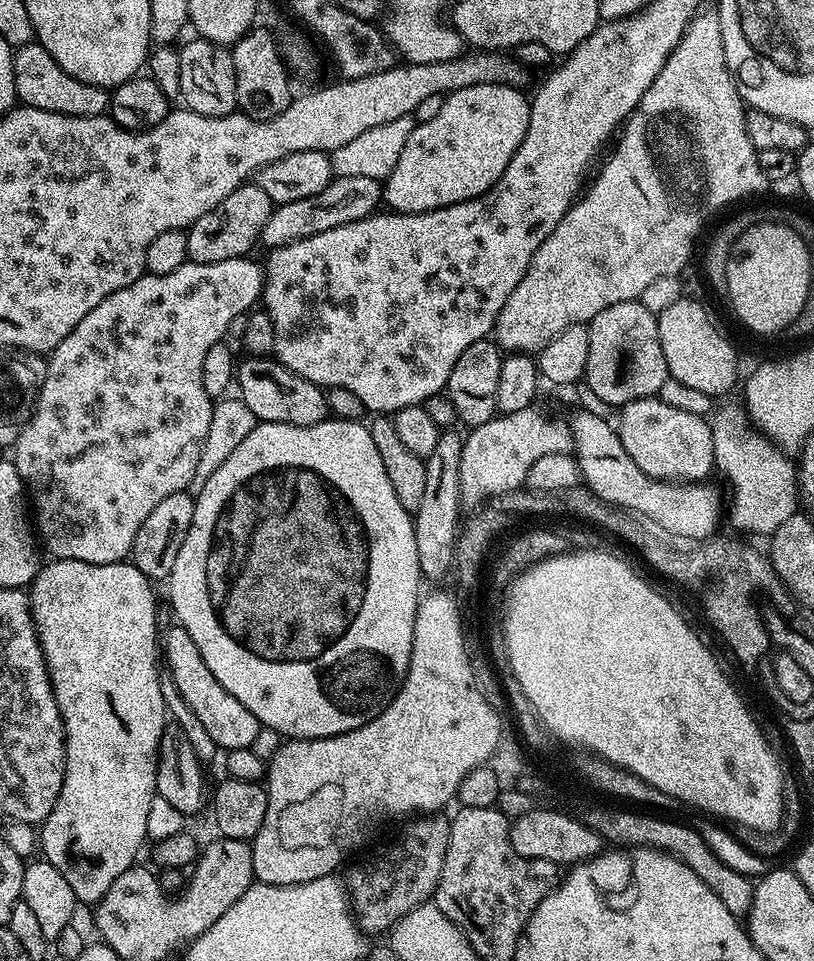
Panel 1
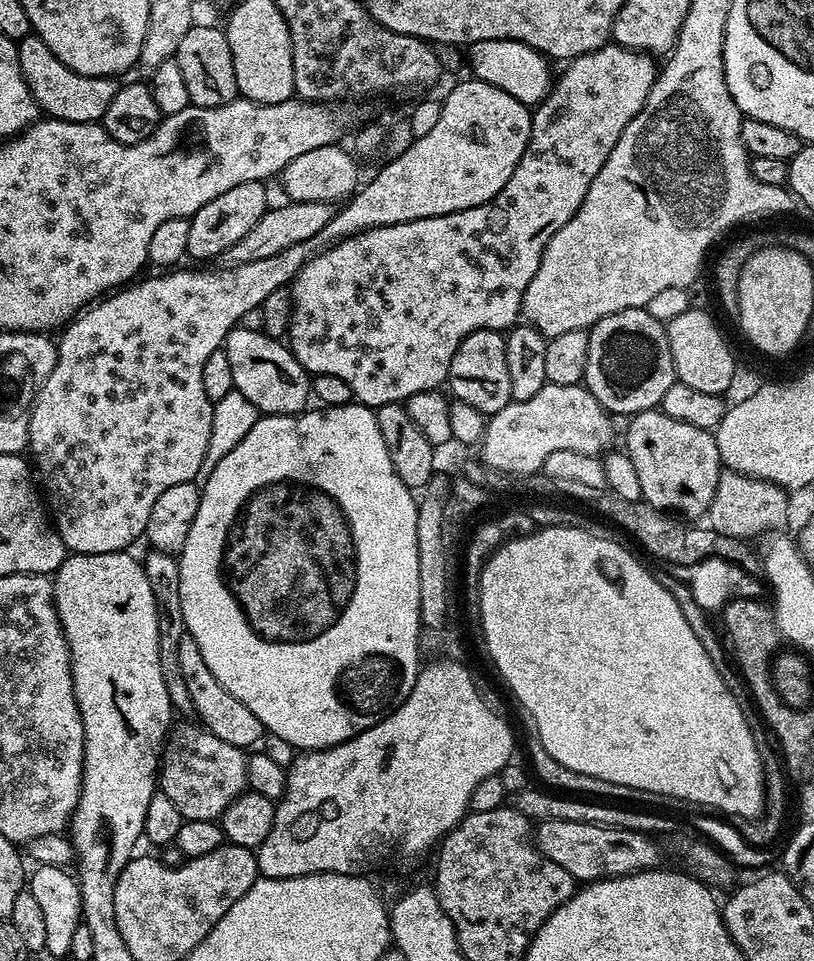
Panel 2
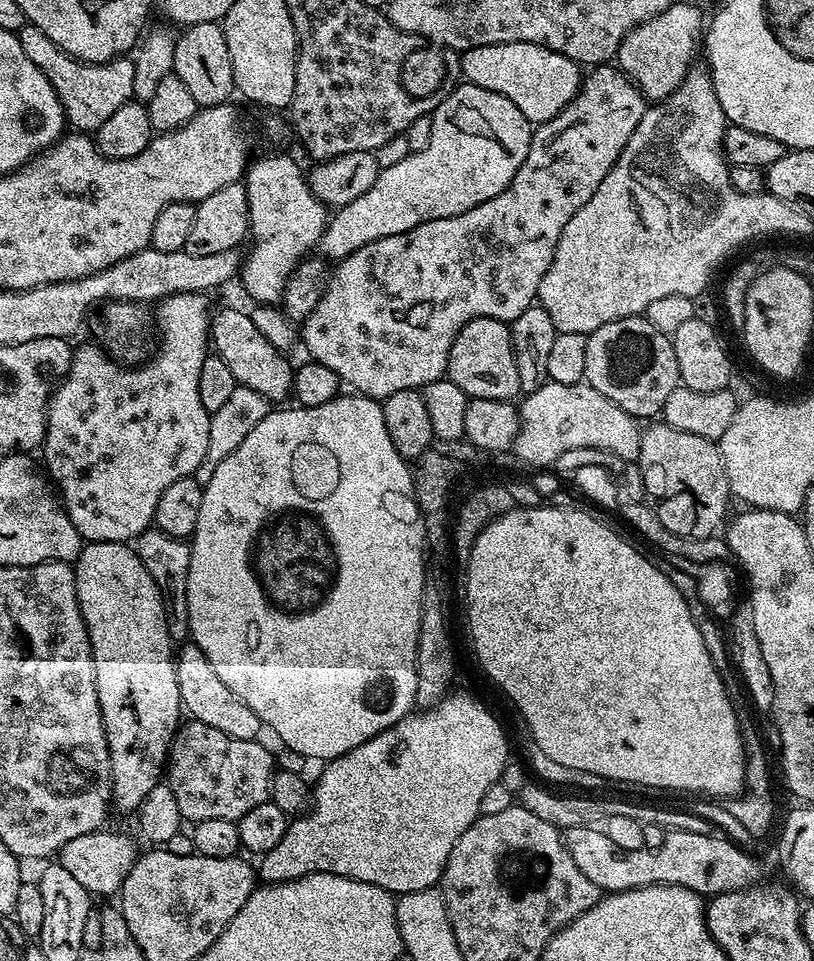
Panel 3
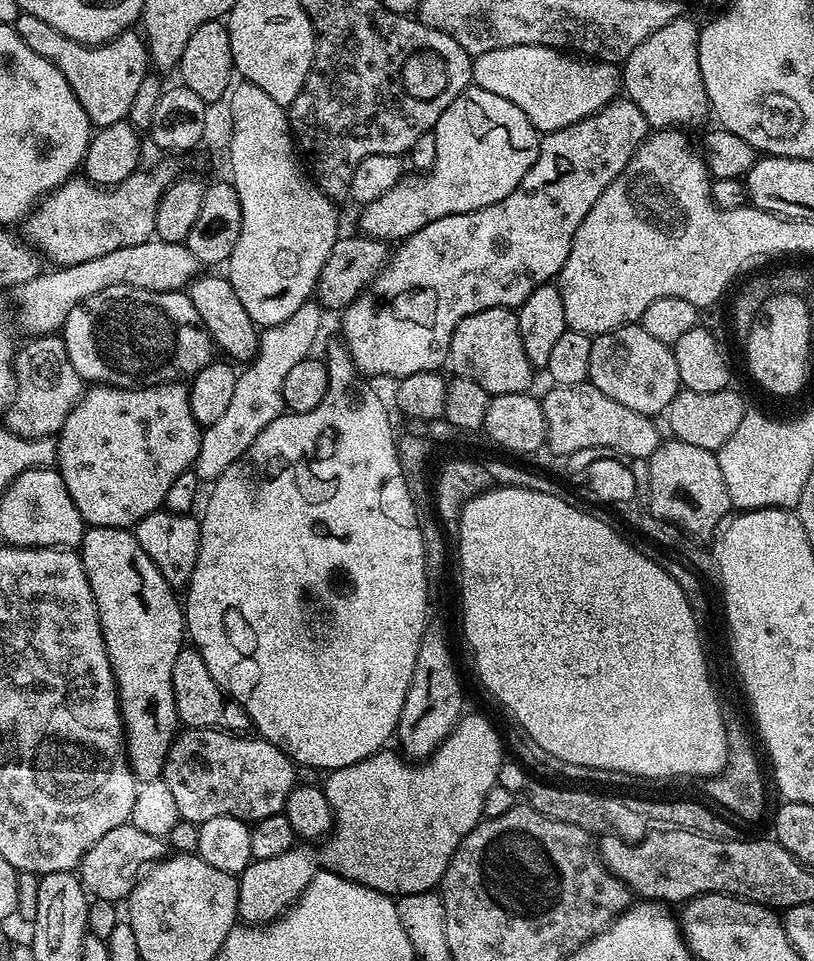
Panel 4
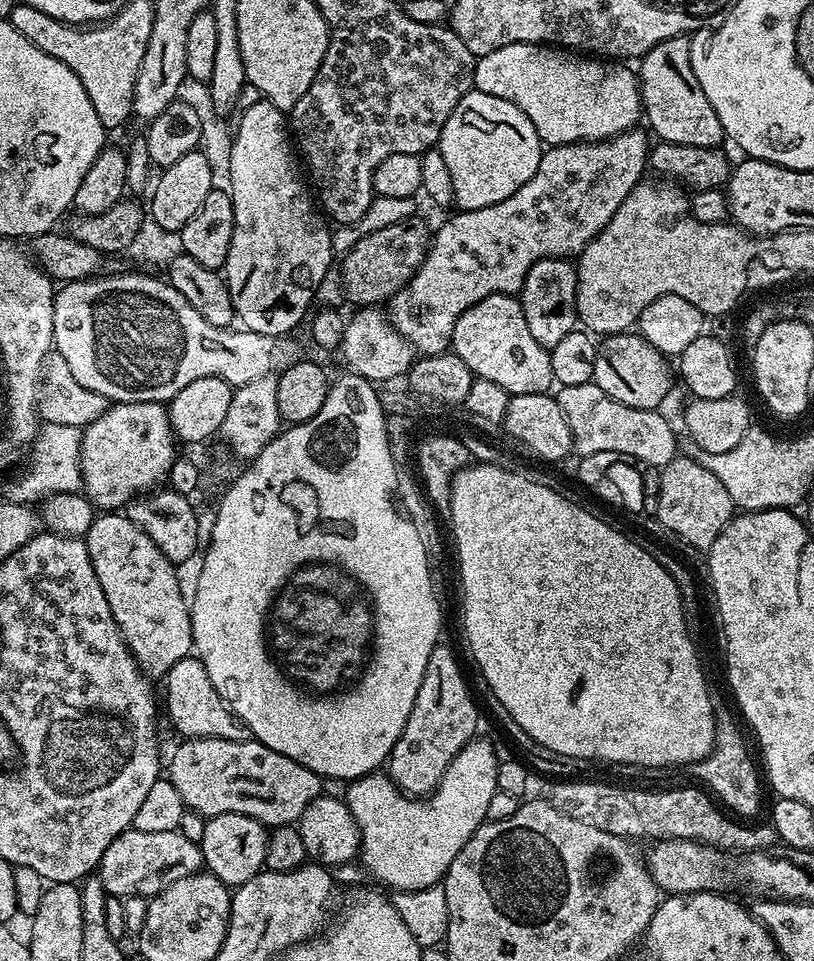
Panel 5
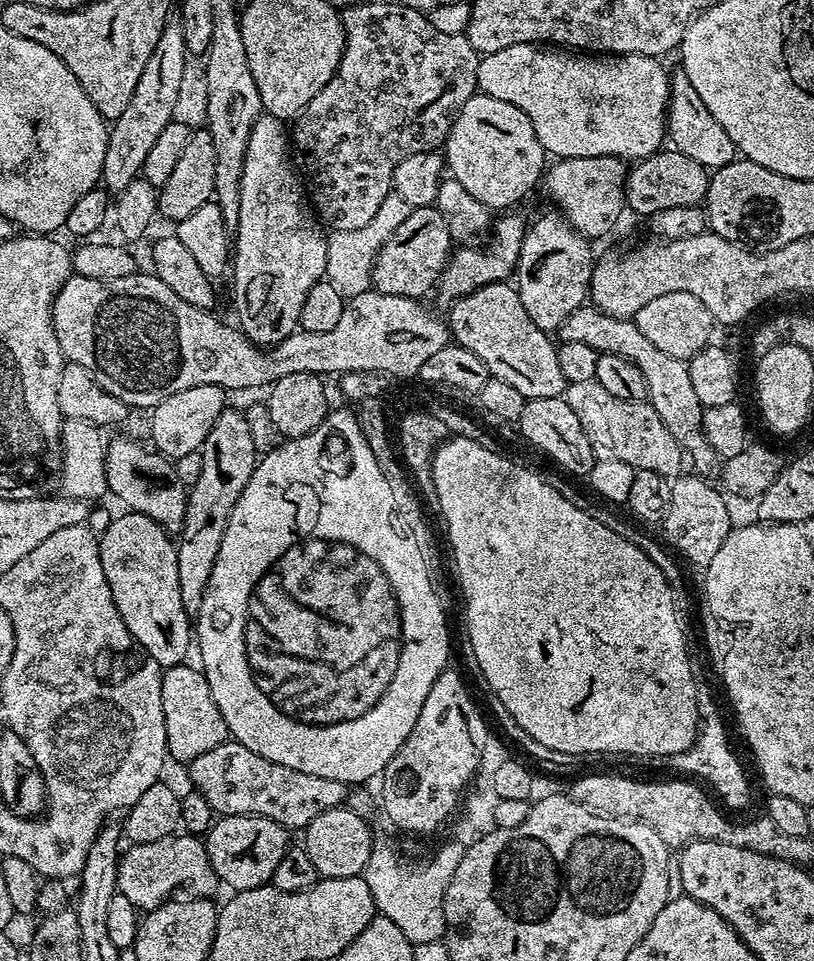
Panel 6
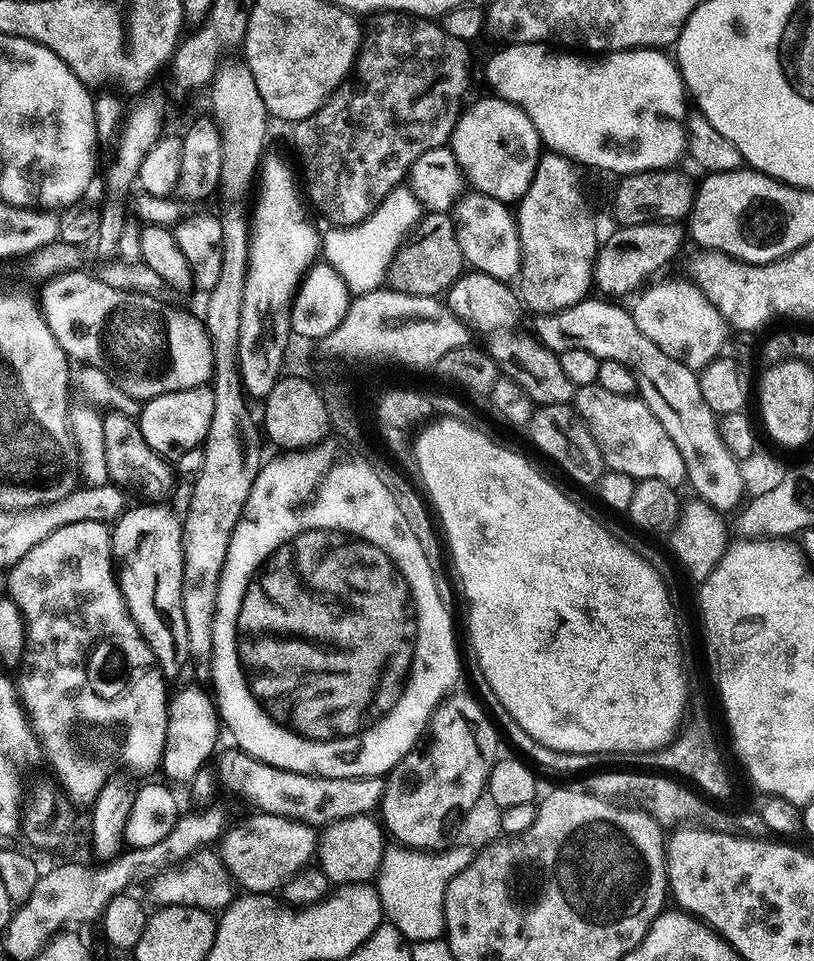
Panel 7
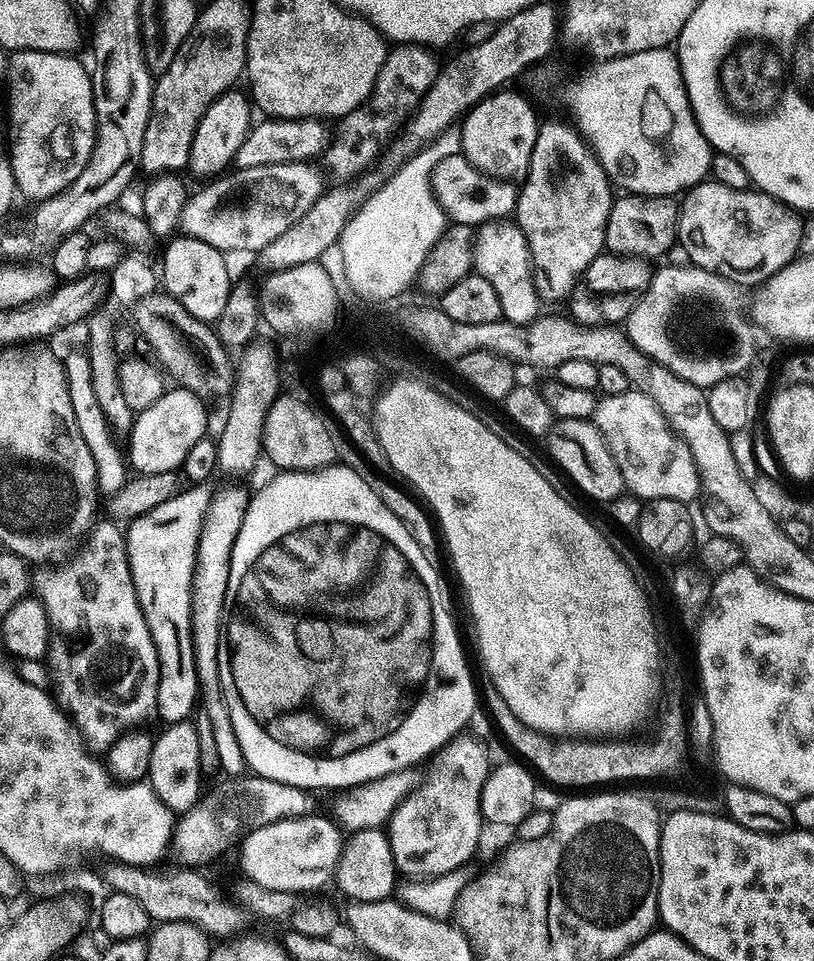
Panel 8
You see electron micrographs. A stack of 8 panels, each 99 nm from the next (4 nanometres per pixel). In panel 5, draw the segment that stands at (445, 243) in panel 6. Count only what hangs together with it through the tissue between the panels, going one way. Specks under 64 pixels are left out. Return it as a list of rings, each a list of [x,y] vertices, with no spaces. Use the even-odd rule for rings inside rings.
[[[417,214],[405,220],[394,222],[390,226],[382,226],[382,230],[374,230],[366,234],[366,238],[358,238],[350,251],[343,253],[344,260],[338,264],[338,275],[344,287],[344,299],[352,306],[380,306],[391,300],[392,296],[402,290],[410,282],[410,278],[418,270],[418,266],[428,253],[430,243],[430,227]]]

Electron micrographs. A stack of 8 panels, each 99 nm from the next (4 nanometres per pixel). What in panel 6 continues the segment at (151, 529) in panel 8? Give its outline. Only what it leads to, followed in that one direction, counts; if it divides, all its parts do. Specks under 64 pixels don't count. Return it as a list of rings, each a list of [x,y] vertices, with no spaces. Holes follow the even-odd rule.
[[[125,511],[124,516],[117,515],[110,522],[110,526],[106,526],[106,530],[99,533],[100,541],[100,561],[102,562],[102,574],[106,574],[106,582],[110,586],[110,594],[114,598],[114,606],[118,606],[118,614],[122,614],[122,622],[126,622],[126,630],[130,630],[130,634],[136,639],[136,643],[141,648],[145,648],[152,657],[159,662],[161,669],[169,668],[175,664],[185,663],[188,647],[191,649],[194,644],[194,628],[190,623],[190,614],[182,606],[182,594],[178,590],[178,558],[176,557],[176,544],[173,537],[162,526],[158,526],[158,522],[154,522],[150,518],[146,518],[146,514],[138,514],[137,512]]]

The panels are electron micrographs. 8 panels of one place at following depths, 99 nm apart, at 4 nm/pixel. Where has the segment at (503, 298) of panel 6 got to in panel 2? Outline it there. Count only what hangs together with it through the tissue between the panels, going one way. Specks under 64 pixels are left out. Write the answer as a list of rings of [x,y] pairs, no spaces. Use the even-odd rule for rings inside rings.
[[[474,330],[474,334],[465,336],[464,340],[454,350],[454,358],[450,362],[446,388],[453,392],[455,399],[464,403],[466,406],[472,406],[481,412],[487,418],[494,415],[502,406],[511,404],[512,391],[510,390],[510,369],[506,367],[506,336],[504,332],[495,332],[494,330]]]

